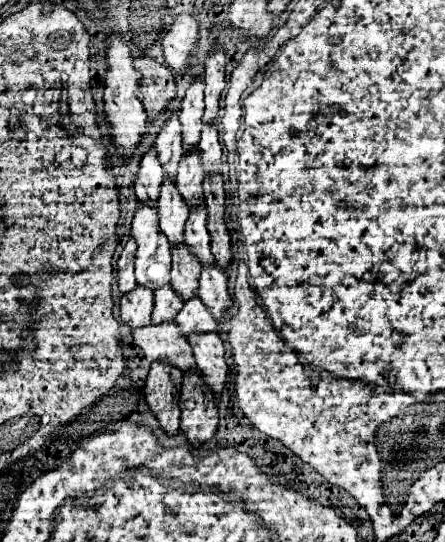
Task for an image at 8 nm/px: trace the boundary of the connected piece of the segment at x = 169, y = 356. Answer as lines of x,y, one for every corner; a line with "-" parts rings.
161,323
161,325
147,325
139,331
133,331
133,341
137,347
143,349
145,357
153,361
171,363
173,367
181,369
183,373
195,371
195,357
185,337
179,335
177,323

